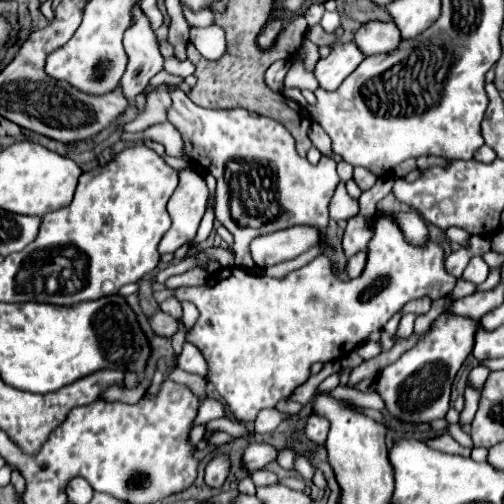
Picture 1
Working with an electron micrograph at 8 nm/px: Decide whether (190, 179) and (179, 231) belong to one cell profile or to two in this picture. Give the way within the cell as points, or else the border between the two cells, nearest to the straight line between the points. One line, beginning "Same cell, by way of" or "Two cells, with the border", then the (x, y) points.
Same cell, by way of (185, 206)

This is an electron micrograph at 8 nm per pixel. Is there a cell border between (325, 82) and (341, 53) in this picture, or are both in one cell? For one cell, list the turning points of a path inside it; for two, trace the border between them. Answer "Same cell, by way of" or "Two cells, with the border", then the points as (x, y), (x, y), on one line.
Same cell, by way of (334, 68)

